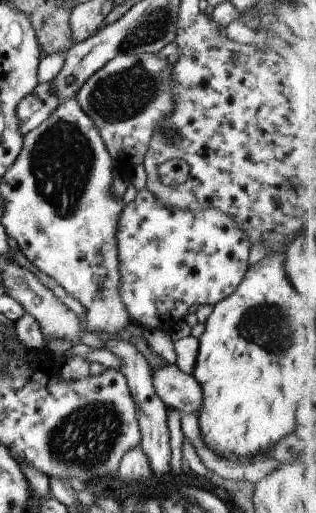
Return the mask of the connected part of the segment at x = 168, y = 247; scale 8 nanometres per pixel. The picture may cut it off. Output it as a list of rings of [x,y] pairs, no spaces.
[[[146,188],[138,190],[134,200],[123,206],[115,228],[119,300],[130,322],[147,332],[158,330],[169,335],[191,306],[215,307],[236,290],[249,267],[251,243],[230,217],[212,208],[193,213],[164,205]]]

